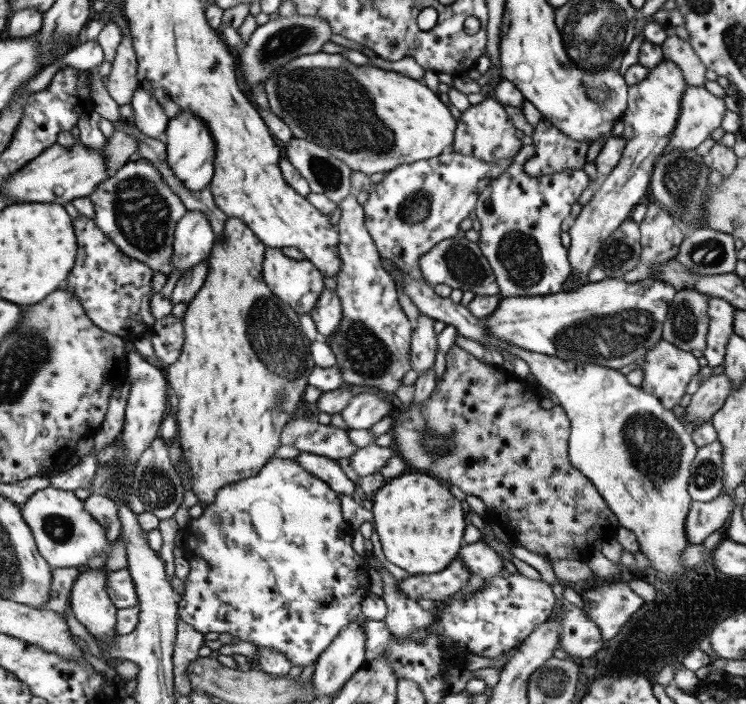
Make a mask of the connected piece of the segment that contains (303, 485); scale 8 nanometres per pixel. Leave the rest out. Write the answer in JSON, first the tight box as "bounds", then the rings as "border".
{"bounds":[178,458,370,666],"border":[[[274,458],[254,477],[223,486],[218,490],[214,502],[208,505],[199,518],[189,519],[184,528],[183,553],[190,563],[191,570],[184,581],[184,593],[178,596],[179,617],[191,628],[199,633],[228,632],[236,638],[251,642],[260,647],[272,647],[285,654],[291,662],[291,666],[308,666],[315,662],[330,643],[336,638],[342,629],[354,622],[359,616],[361,602],[370,593],[369,590],[369,565],[365,557],[362,557],[352,549],[352,537],[354,529],[344,521],[342,517],[341,501],[334,492],[320,478],[316,478],[309,471],[304,470],[296,459]]]}

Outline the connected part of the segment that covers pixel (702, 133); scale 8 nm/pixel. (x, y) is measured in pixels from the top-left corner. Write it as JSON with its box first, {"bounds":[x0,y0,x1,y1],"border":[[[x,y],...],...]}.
{"bounds":[664,86,726,153],"border":[[[690,86],[682,96],[676,128],[664,153],[674,149],[696,149],[710,137],[726,114],[724,98],[718,98],[704,86]]]}

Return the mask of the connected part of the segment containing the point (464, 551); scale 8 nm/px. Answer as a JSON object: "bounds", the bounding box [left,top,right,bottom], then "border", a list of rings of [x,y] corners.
{"bounds":[458,540,504,579],"border":[[[483,540],[464,544],[458,557],[462,559],[462,566],[468,568],[471,575],[482,579],[496,577],[504,567],[502,556]]]}

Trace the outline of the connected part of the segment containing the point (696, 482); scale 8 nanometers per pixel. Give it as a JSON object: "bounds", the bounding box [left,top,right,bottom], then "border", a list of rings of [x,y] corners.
{"bounds":[687,440,723,504],"border":[[[720,440],[698,449],[690,468],[687,489],[692,501],[709,504],[723,490],[723,447]]]}

